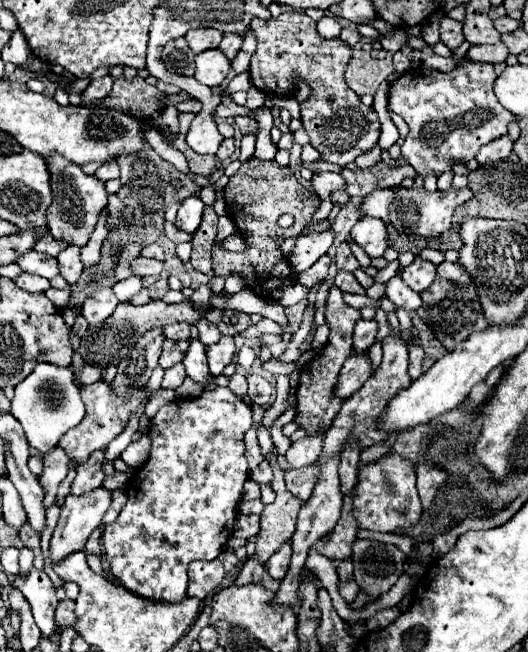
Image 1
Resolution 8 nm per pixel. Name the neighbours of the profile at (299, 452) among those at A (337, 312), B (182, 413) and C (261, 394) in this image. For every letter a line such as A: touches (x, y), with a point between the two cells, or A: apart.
A: touches (315, 433)
B: apart
C: apart

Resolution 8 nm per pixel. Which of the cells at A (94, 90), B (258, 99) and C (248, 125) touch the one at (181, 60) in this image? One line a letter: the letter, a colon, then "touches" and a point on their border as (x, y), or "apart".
A: apart
B: apart
C: apart

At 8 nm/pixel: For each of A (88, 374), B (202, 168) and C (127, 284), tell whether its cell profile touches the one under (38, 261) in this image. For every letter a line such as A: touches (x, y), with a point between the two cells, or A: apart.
A: apart
B: apart
C: apart

